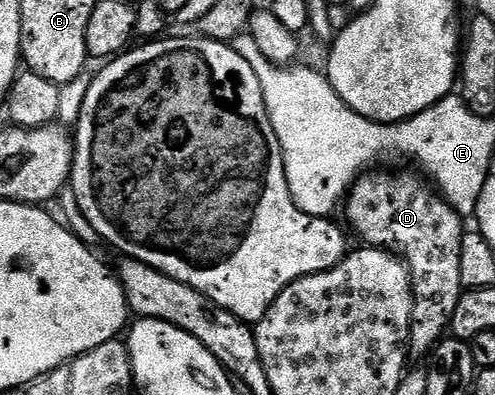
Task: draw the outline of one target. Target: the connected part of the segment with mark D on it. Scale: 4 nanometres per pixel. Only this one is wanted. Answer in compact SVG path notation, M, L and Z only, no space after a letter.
M375 173L360 174L347 191L346 225L351 225L368 247L386 250L407 265L413 298L409 350L412 355L427 356L448 333L451 313L465 289L461 284L464 219L418 173Z

